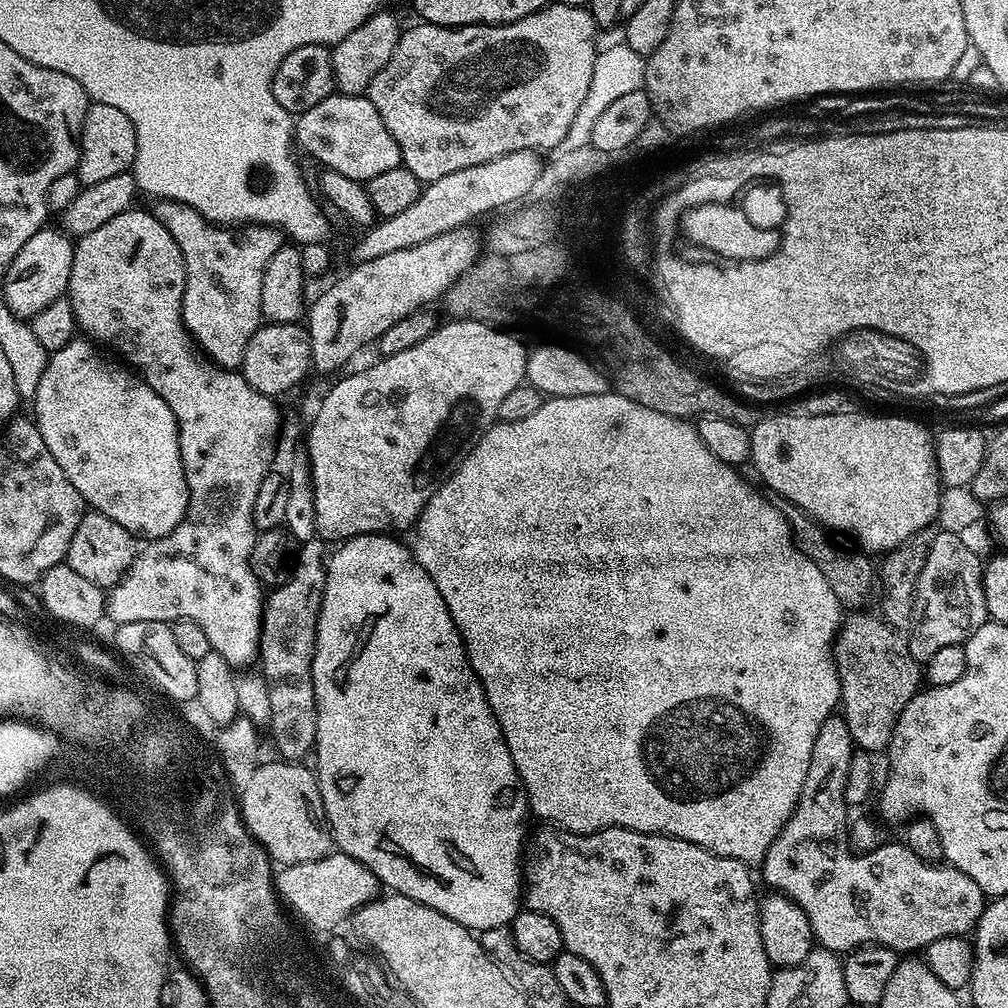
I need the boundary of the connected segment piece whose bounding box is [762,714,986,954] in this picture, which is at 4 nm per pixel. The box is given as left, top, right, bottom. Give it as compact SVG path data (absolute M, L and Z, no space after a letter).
M833 714L828 716L822 730L818 730L818 738L814 742L814 754L810 754L810 770L806 770L806 782L802 786L802 794L796 803L796 810L786 822L786 826L782 826L778 838L774 838L774 842L770 842L770 850L766 850L764 855L762 869L764 868L764 880L769 884L767 887L773 892L781 892L786 898L790 898L795 904L802 906L806 918L810 918L815 943L819 947L837 954L847 954L866 944L878 944L886 948L893 948L897 954L916 954L930 942L934 942L934 938L964 936L971 933L977 922L980 921L986 903L984 891L978 886L978 882L974 882L974 878L966 878L966 874L962 874L962 870L953 868L947 863L924 860L918 854L914 854L914 850L910 850L908 845L903 842L897 842L897 844L889 842L882 845L881 848L875 848L869 852L852 851L848 844L850 809L844 803L844 791L846 790L846 770L850 766L853 751L852 735L846 726L843 715Z

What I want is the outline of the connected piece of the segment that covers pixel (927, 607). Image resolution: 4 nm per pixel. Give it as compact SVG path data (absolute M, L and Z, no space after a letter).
M937 531L935 538L928 544L926 566L922 566L922 574L918 574L916 593L912 599L912 627L908 629L910 654L918 662L927 662L931 656L938 654L938 650L942 650L942 646L963 644L970 634L974 634L974 630L978 630L978 626L989 623L989 620L981 557L976 556L974 550L969 550L955 531Z

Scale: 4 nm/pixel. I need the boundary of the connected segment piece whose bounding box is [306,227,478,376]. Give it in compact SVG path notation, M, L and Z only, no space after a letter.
M467 227L455 228L446 234L438 234L438 238L430 238L430 242L422 242L418 246L410 246L406 250L394 250L390 254L382 254L382 258L370 258L369 260L359 261L355 266L352 266L356 268L350 269L345 276L338 277L313 304L311 301L310 307L306 312L306 327L308 329L308 337L310 338L310 346L312 347L312 368L315 369L315 371L320 371L324 376L330 375L331 372L337 371L336 373L339 373L341 371L339 368L342 367L359 348L366 347L368 343L369 347L373 342L379 340L382 334L386 334L386 330L390 330L390 326L394 326L394 322L402 322L402 318L406 318L411 312L421 311L425 306L431 305L428 304L431 300L436 299L437 301L441 297L444 289L447 288L453 280L457 280L459 276L462 276L466 269L468 269L470 265L475 264L478 259L478 251L476 252L478 236L476 238L474 233L468 231L472 230L469 230Z

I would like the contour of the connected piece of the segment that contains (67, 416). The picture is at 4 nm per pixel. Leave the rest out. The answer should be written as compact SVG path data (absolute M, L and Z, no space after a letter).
M77 338L49 355L34 397L34 419L42 434L42 442L46 442L46 450L54 454L54 462L62 466L62 474L74 482L74 490L78 490L91 511L101 512L106 518L118 522L118 526L132 533L133 537L165 536L182 522L188 509L188 487L180 457L176 419L170 406L162 402L162 398L158 398L158 394L154 394L152 387L135 371L119 363L111 364L106 357L96 353L96 348L93 341Z

